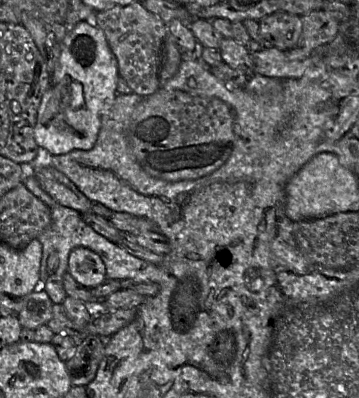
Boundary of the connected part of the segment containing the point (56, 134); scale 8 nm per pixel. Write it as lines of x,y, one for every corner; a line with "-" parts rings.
83,20
70,29
62,43
58,63
50,73
50,87
37,113
34,138
52,155
72,150
90,150
98,137
102,117
110,111
118,95
118,64
104,32

